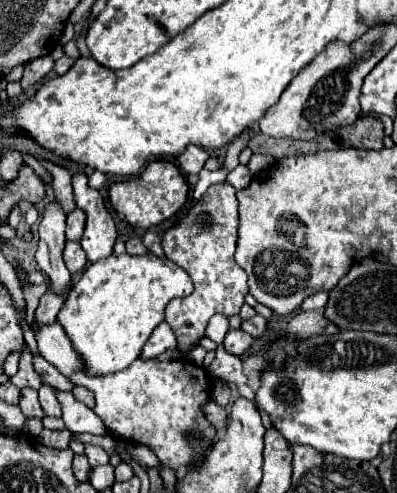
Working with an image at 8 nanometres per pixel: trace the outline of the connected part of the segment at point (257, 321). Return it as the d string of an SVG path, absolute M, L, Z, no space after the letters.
M254 315L252 319L242 321L242 331L246 331L248 335L260 339L260 337L264 337L266 331L268 331L268 327L266 327L266 319L264 319L262 315Z

